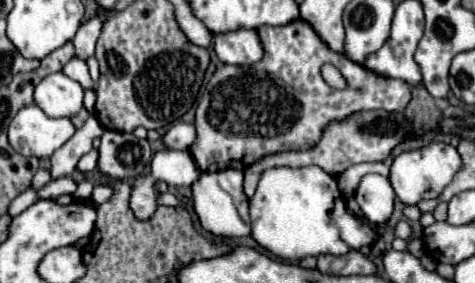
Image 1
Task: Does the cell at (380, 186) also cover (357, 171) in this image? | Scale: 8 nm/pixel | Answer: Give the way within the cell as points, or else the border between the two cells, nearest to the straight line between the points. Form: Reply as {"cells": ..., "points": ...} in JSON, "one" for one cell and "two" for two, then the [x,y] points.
{"cells":"two","points":[[356,188],[358,187],[360,180],[366,174],[381,174]]}

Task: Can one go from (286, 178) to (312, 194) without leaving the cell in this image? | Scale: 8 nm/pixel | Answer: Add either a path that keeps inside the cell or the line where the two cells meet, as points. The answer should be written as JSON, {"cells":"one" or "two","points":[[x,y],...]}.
{"cells":"one","points":[[299,186]]}

